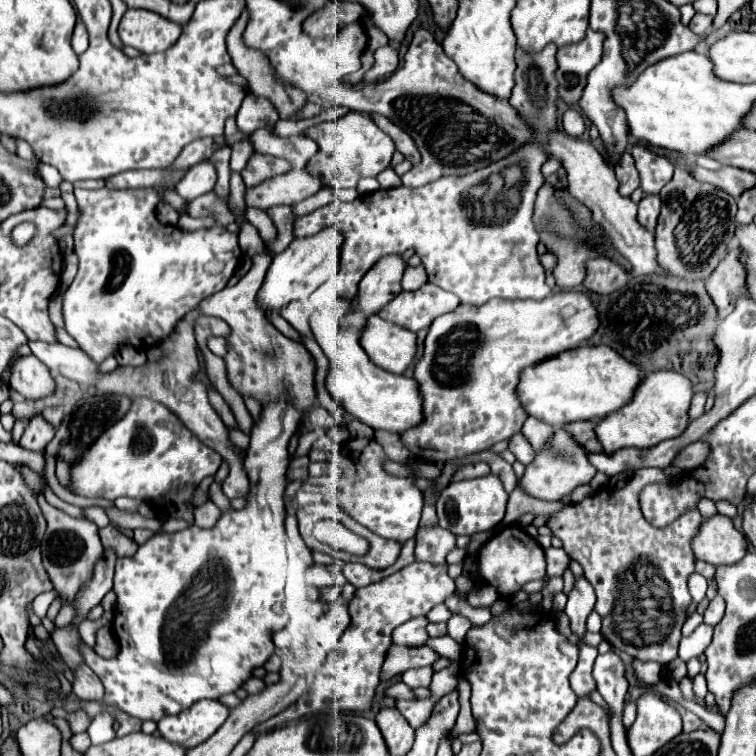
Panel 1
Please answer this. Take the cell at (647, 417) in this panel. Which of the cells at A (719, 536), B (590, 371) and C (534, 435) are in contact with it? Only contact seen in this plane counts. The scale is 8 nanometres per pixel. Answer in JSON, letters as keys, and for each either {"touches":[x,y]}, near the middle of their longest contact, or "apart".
{"A":"apart","B":{"touches":[625,404]},"C":"apart"}

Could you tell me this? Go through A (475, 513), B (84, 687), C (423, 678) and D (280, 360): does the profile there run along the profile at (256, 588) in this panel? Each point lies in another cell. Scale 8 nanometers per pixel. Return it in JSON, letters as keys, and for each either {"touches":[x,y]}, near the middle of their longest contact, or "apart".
{"A":"apart","B":{"touches":[99,679]},"C":"apart","D":{"touches":[292,398]}}

